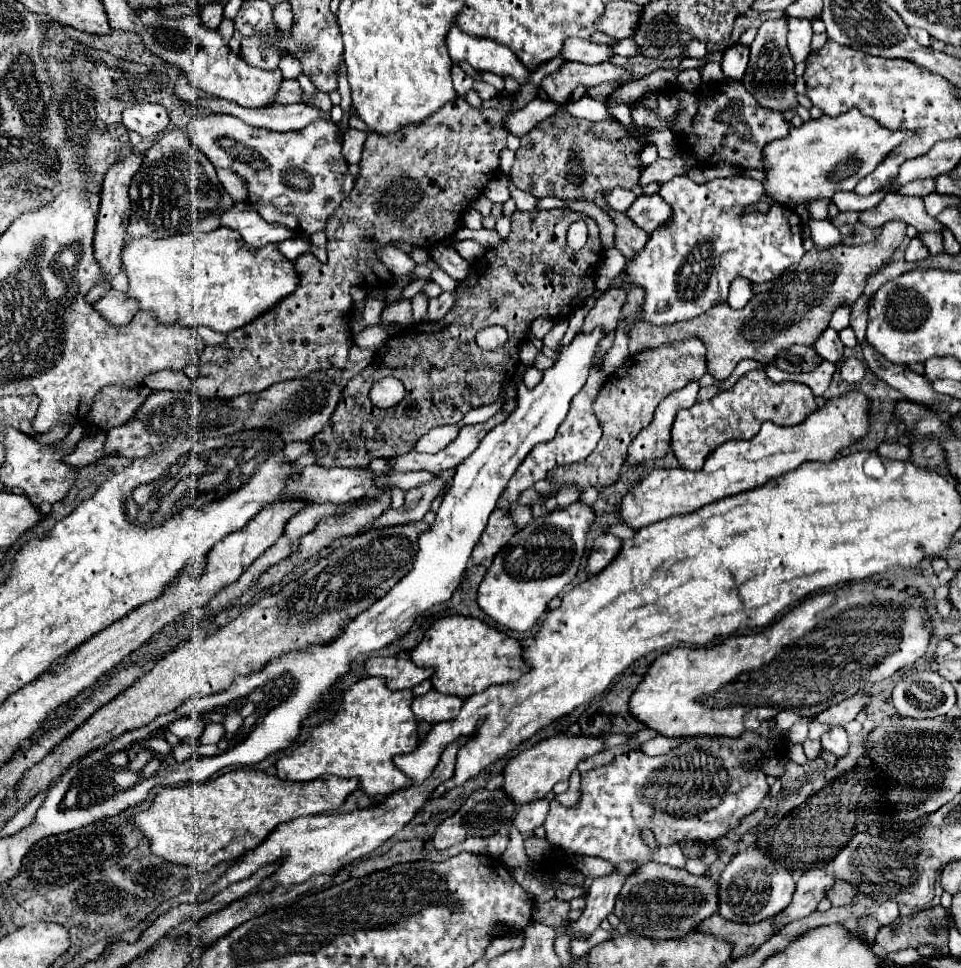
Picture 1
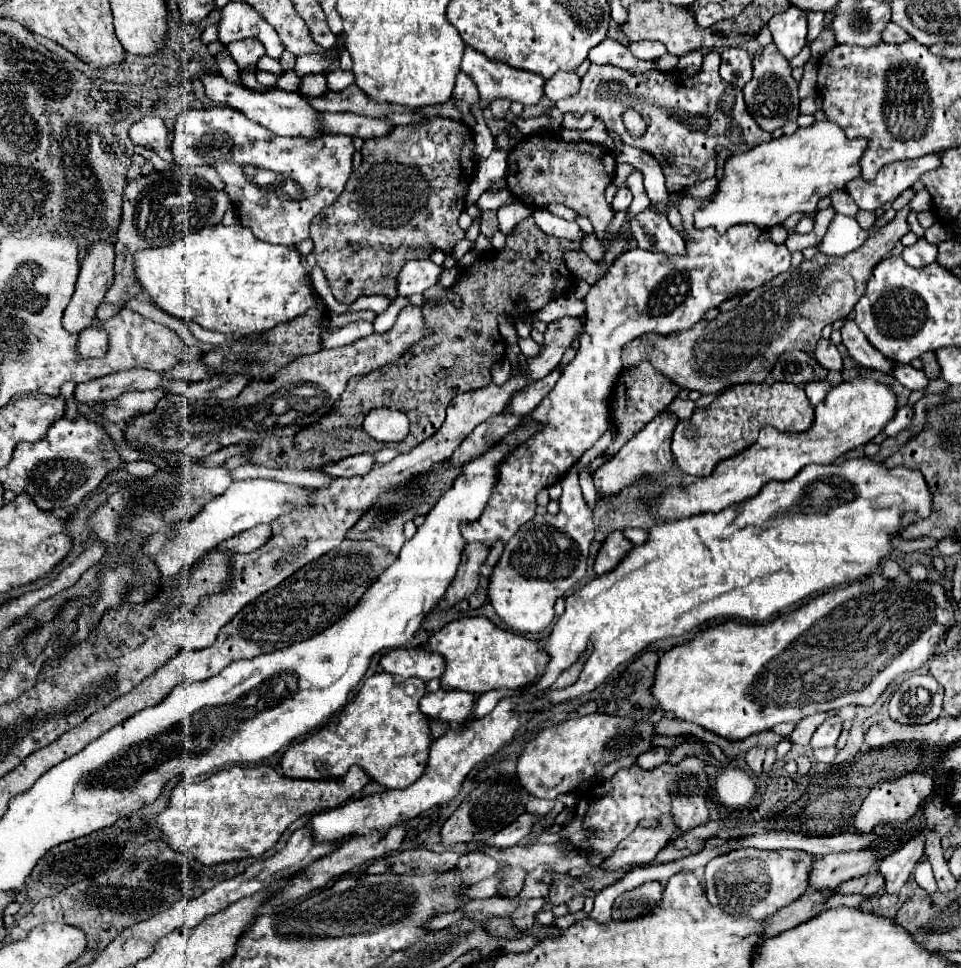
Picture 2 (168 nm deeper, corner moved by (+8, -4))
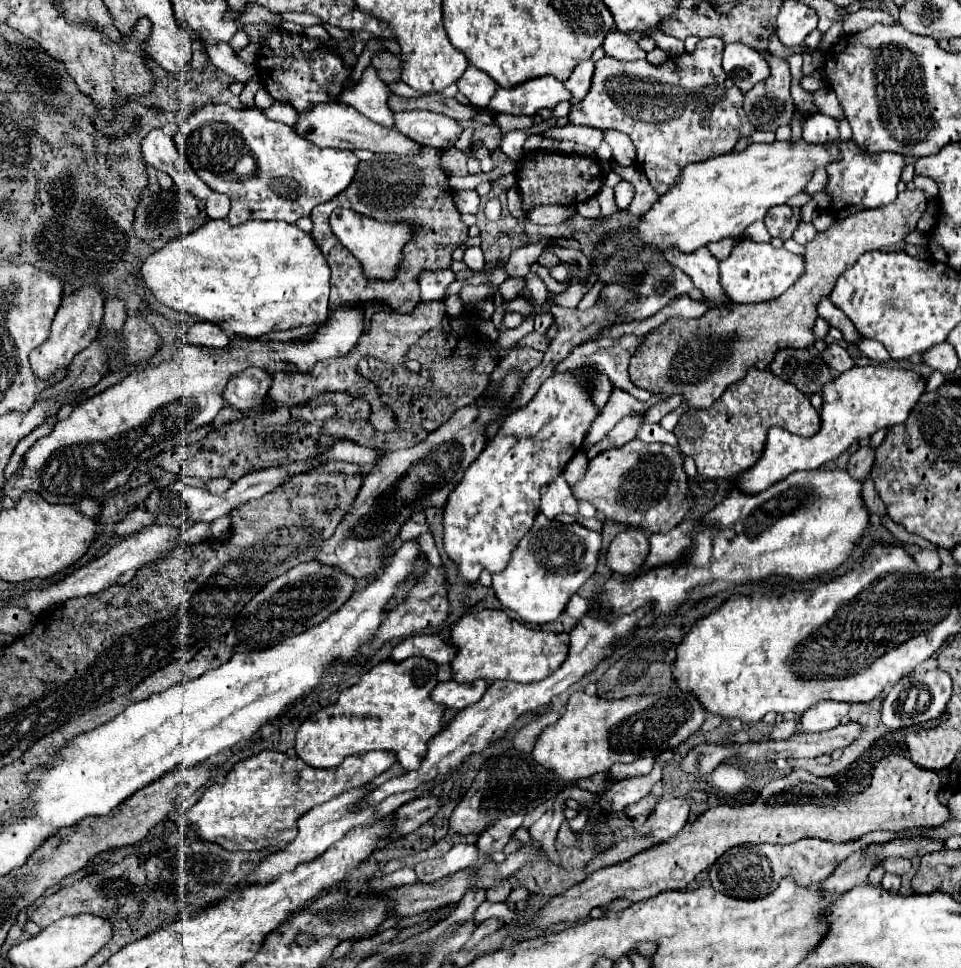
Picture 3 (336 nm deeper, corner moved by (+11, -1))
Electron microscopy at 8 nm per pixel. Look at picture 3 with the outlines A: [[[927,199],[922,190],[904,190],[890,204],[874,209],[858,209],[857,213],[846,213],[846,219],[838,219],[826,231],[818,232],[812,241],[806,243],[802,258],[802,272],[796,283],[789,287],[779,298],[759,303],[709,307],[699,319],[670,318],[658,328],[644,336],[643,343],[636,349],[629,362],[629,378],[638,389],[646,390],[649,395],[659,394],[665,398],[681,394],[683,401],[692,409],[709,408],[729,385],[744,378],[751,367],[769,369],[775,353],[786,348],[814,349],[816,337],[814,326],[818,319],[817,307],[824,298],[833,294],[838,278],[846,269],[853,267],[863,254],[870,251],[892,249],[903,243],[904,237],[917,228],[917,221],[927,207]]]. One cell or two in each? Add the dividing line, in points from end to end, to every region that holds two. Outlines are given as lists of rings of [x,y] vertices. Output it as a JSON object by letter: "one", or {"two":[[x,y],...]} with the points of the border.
{"A":"one"}

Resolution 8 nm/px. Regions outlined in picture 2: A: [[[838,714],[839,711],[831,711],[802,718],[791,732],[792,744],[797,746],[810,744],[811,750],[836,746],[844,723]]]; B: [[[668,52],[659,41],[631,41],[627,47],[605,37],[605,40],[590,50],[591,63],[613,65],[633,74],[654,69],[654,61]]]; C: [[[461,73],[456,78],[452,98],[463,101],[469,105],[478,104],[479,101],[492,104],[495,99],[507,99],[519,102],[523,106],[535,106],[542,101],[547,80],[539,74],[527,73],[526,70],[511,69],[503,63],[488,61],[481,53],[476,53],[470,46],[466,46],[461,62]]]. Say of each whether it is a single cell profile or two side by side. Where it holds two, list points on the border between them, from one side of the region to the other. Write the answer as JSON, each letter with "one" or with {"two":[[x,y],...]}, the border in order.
{"A":{"two":[[837,715],[831,714],[814,730],[810,737],[810,743]]},"B":{"two":[[628,47],[637,58],[653,61]]},"C":{"two":[[462,71],[473,79],[481,99]]}}

